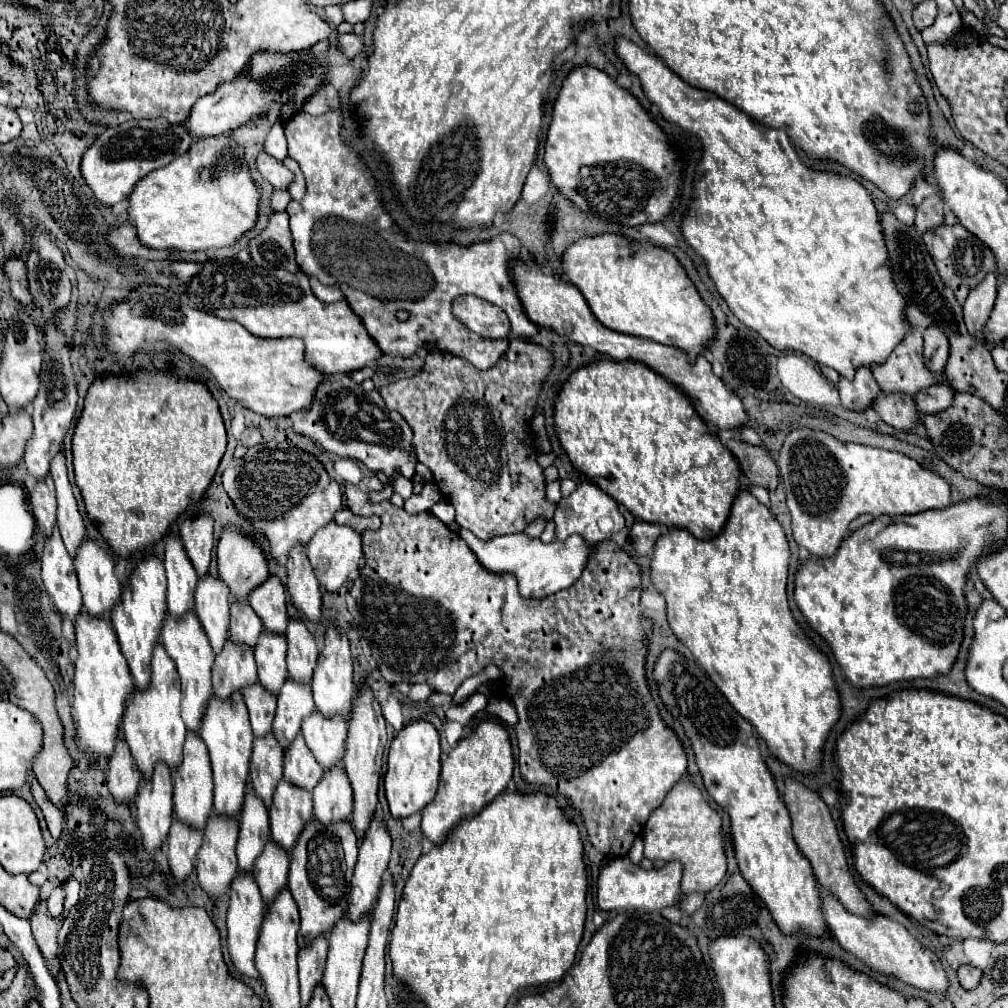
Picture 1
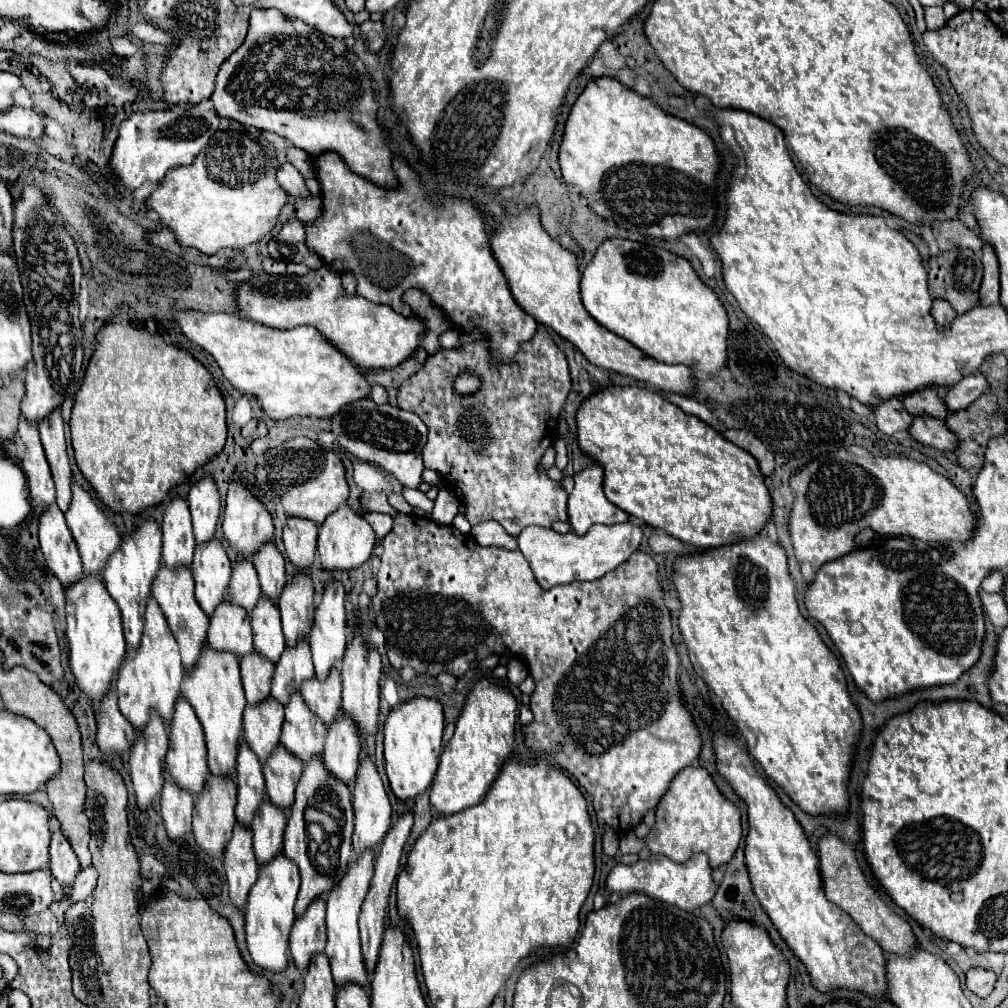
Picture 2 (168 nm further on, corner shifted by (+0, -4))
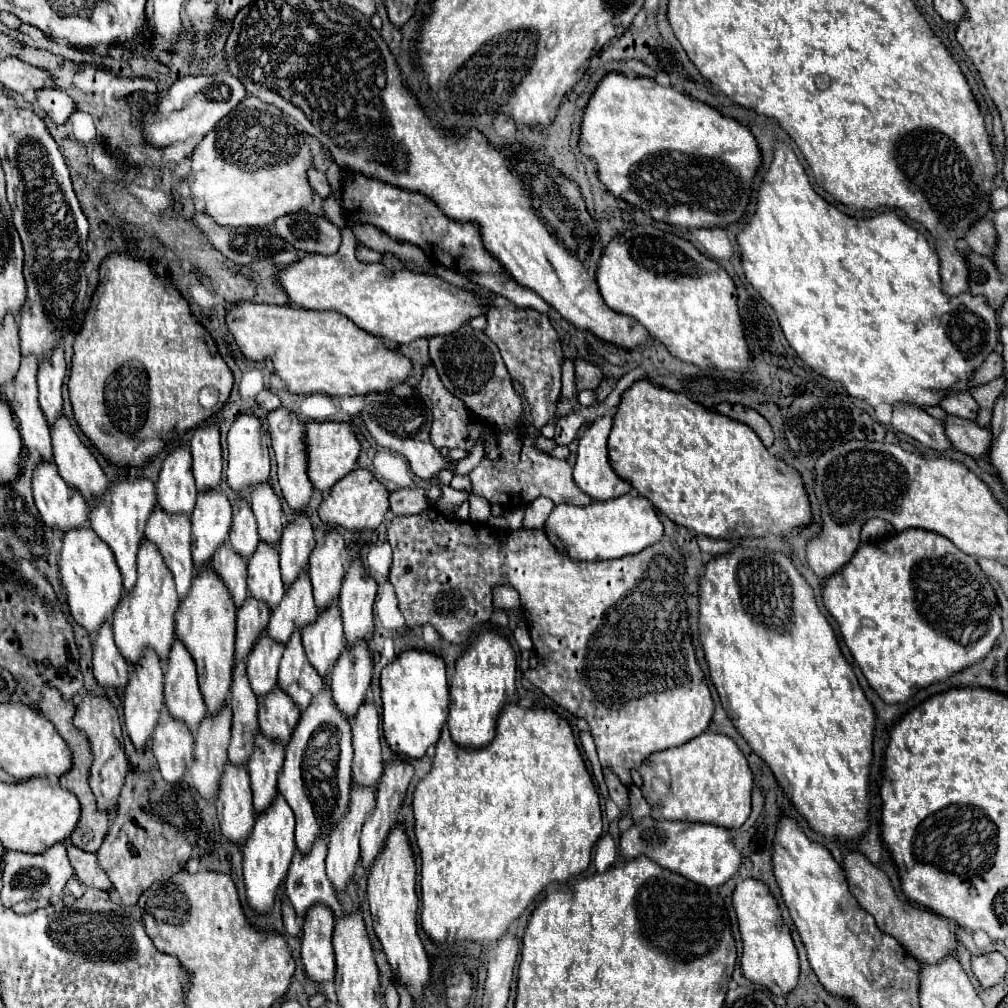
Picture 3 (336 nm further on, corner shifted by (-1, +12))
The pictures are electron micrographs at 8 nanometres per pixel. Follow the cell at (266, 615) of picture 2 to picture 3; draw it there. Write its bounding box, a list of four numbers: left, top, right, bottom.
[248,540,284,608]

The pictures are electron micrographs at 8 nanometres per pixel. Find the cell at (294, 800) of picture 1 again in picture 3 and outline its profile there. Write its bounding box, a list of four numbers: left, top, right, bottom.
[258,686,300,744]

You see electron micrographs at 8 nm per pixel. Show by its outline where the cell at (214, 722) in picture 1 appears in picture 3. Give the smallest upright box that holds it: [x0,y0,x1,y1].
[176,564,236,712]

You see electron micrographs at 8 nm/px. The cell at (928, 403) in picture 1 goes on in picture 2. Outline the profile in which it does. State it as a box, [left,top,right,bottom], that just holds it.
[945,374,989,412]

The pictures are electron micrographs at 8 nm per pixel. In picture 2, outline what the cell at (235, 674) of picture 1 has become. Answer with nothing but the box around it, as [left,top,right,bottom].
[207,600,253,660]

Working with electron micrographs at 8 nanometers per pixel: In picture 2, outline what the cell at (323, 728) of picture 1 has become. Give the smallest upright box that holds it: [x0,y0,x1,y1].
[301,670,341,728]

